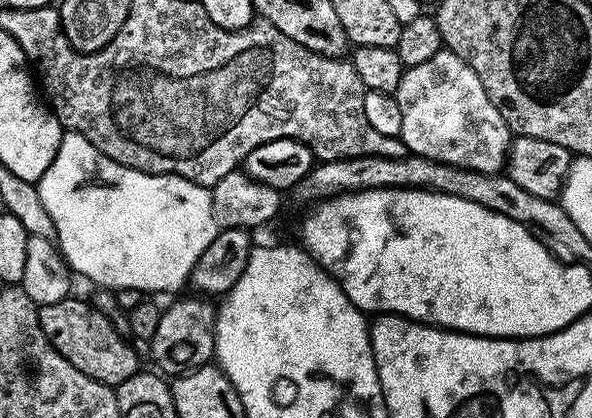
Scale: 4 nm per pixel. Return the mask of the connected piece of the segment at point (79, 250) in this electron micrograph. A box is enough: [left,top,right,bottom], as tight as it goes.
[38,132,218,294]

